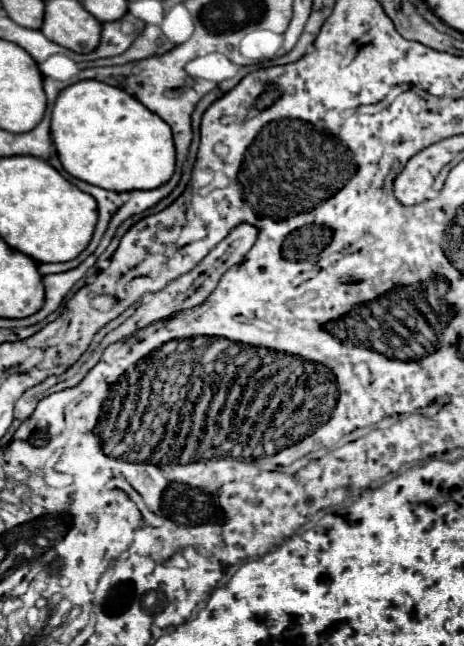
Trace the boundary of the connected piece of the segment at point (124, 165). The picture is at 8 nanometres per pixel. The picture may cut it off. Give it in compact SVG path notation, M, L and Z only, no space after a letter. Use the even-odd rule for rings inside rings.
M80 80L60 92L52 110L52 140L58 158L70 176L114 192L154 190L166 184L174 174L176 150L170 126L122 88L98 80Z

